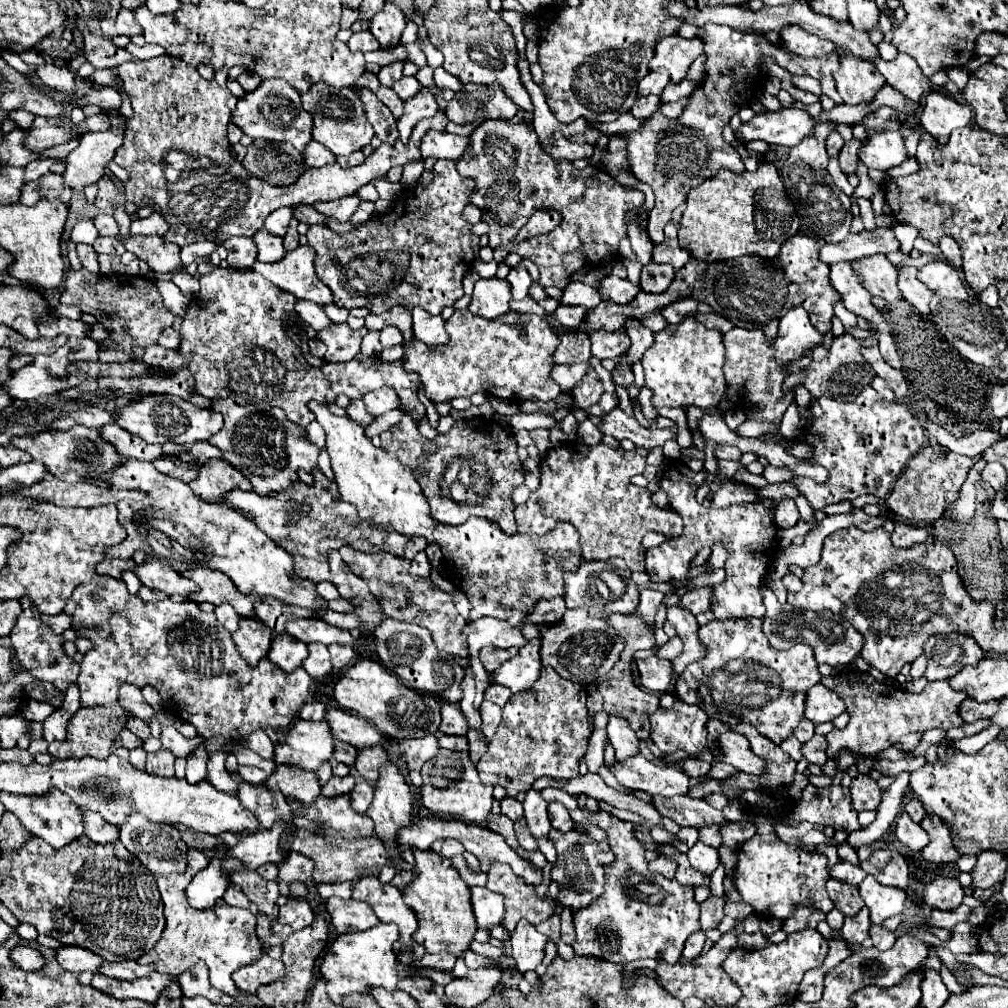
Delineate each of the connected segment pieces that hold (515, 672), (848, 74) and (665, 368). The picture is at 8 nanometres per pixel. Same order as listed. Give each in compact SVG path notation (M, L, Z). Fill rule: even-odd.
M539 638L529 640L519 650L517 656L503 662L503 666L499 670L495 670L495 674L491 674L491 682L501 684L501 686L509 686L509 690L513 694L531 688L533 682L537 680L539 668L541 668L539 648L541 648Z
M843 56L841 68L835 74L837 92L845 104L871 104L875 94L885 86L879 70L865 60Z
M693 316L685 318L681 324L671 324L657 332L653 346L645 352L641 362L645 370L645 386L653 392L651 402L655 408L697 406L701 410L711 410L719 406L725 394L727 380L723 374L723 334L719 330L705 328L703 324L695 322Z

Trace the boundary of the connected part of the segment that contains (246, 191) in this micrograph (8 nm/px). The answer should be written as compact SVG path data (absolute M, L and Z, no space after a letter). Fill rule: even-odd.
M163 54L153 60L135 60L115 66L111 70L97 70L91 80L101 86L113 86L121 82L123 92L129 96L133 106L133 118L127 120L127 130L123 144L117 148L115 162L129 170L131 178L125 184L127 204L151 206L157 212L163 212L171 230L165 234L167 242L175 242L179 246L199 242L201 232L203 240L223 240L223 236L255 236L259 228L263 228L265 216L281 206L297 206L297 204L315 204L319 200L337 200L349 194L355 194L363 184L371 180L385 178L385 174L393 166L403 166L411 160L419 160L419 144L427 130L445 128L445 114L437 112L431 120L423 120L415 126L411 142L401 144L397 140L395 146L381 144L373 150L363 164L355 168L341 168L337 162L321 168L307 168L301 178L291 186L271 186L259 178L251 178L241 162L237 162L229 152L227 126L231 122L231 112L237 106L237 98L221 88L215 80L203 80L199 72L185 64L181 58L171 58ZM169 148L177 152L185 152L193 158L207 156L215 166L215 172L207 174L207 180L191 180L191 182L169 182L165 178L163 154Z

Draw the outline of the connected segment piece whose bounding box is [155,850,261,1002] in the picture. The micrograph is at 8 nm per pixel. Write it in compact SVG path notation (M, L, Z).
M189 850L187 860L189 860L189 866L183 874L171 874L169 878L157 878L157 886L161 892L163 904L165 904L167 928L161 940L155 944L155 952L157 952L155 968L159 972L179 976L183 974L183 970L189 970L191 966L195 966L197 960L203 960L209 968L213 986L229 994L235 1002L241 1002L245 994L239 994L239 988L235 988L231 974L243 964L253 962L255 958L261 956L259 938L255 934L257 920L249 910L229 906L223 900L215 902L215 906L205 908L205 910L191 908L185 898L185 888L191 882L191 878L207 866L207 858L199 850Z

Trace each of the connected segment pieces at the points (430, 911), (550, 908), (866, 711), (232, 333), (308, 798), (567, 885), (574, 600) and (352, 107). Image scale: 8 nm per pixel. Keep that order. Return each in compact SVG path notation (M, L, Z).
M413 850L413 854L419 876L403 890L405 904L413 908L419 922L413 940L419 942L429 954L446 951L458 957L461 955L461 944L471 944L477 932L475 914L471 910L471 890L451 866L449 858L433 850Z
M499 862L491 864L487 888L493 892L499 892L505 898L507 910L501 926L507 928L509 932L515 930L521 918L527 918L531 924L539 924L541 920L549 918L555 912L553 898L539 898L535 888L525 884L523 878L519 878L505 864L499 864Z
M847 672L835 676L823 677L821 683L837 692L839 698L847 704L849 724L843 730L833 730L827 734L827 754L833 758L839 750L849 750L857 756L875 756L879 750L885 750L899 742L901 736L911 732L927 732L931 728L957 728L963 724L959 716L959 704L967 696L949 688L947 680L929 682L921 694L909 694L902 689L891 688L885 683L877 682L867 672Z
M215 268L211 274L199 278L201 292L197 294L199 310L193 310L193 302L187 310L187 316L181 324L181 344L179 354L187 354L191 362L187 370L191 370L195 378L195 390L205 398L233 398L239 404L253 406L277 406L285 410L287 418L295 424L307 426L313 422L313 414L307 410L309 400L325 402L325 394L329 390L329 382L323 376L321 368L313 368L301 348L291 340L287 328L295 326L297 298L279 290L275 284L267 282L261 274L247 270L223 270Z
M279 766L269 778L267 788L281 790L287 798L299 800L303 804L313 804L321 794L321 786L313 772L305 772L297 766Z
M551 828L549 840L555 844L557 850L557 862L551 870L551 880L555 880L561 888L559 892L559 904L571 906L575 910L585 908L591 904L591 900L599 898L605 890L605 866L609 866L615 860L615 854L611 854L611 848L607 842L595 842L587 834L579 834L575 828L571 832L559 832Z
M593 560L593 562L583 562L579 566L577 572L567 572L565 574L565 602L567 602L567 608L585 608L593 618L605 618L613 612L617 614L631 614L635 612L637 604L639 604L639 592L637 592L637 586L631 582L627 588L621 588L617 592L613 592L607 582L601 578L603 572L617 572L615 566L611 562L605 562L605 560Z
M323 82L311 86L307 94L301 96L303 106L313 114L315 126L313 126L313 138L321 144L325 144L335 156L347 156L355 150L361 150L367 146L373 138L373 130L367 124L367 118L363 114L363 102L359 102L353 88L331 88Z

